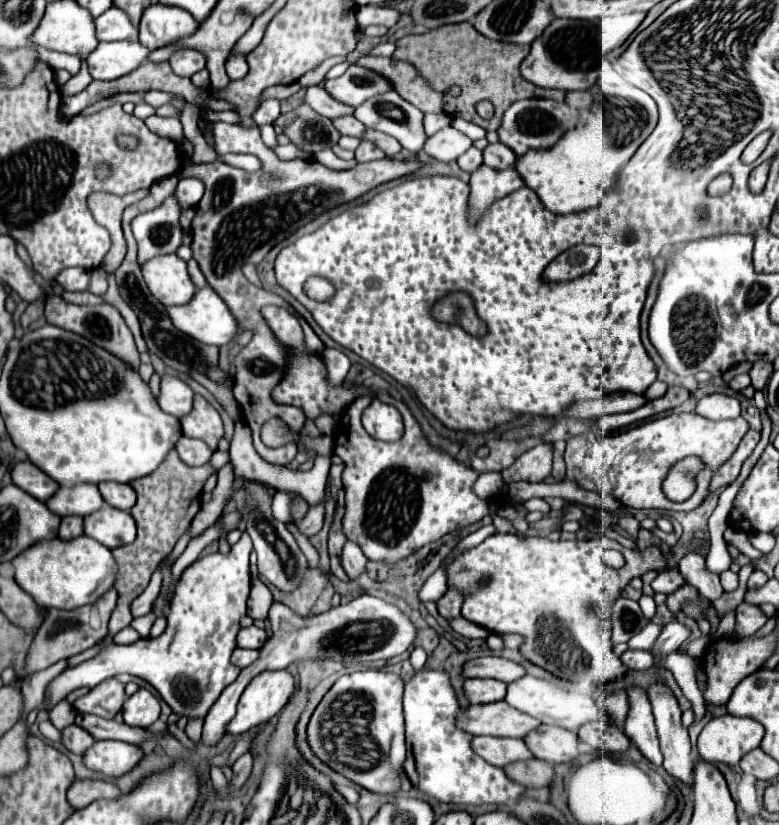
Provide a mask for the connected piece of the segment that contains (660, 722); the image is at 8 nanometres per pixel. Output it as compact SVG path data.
M648 691L656 717L664 769L686 783L692 781L692 757L688 729L682 725L682 709L672 691Z

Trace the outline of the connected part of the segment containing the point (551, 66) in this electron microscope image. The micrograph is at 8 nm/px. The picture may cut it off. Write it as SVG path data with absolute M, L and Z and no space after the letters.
M554 19L546 31L532 43L528 57L522 61L522 77L546 89L590 89L598 81L600 67L600 27L590 21Z

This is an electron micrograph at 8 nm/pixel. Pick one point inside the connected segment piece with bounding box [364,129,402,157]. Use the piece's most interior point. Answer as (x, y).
(389, 145)

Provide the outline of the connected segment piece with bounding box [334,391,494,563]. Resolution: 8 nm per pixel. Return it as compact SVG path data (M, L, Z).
M378 391L374 395L378 401L394 405L402 413L404 427L406 427L402 439L394 441L394 443L384 443L384 441L370 437L364 431L364 427L360 423L360 415L362 415L364 407L370 405L372 397L362 395L346 409L344 427L336 429L334 453L340 455L346 463L346 469L342 473L342 483L344 483L344 491L346 491L346 515L344 515L346 537L350 541L358 543L368 559L394 563L398 559L404 559L404 555L408 557L410 553L424 547L426 543L432 543L446 533L468 527L468 525L484 519L486 515L492 515L494 511L492 511L492 501L478 497L472 489L474 481L480 477L480 471L460 463L454 457L448 457L446 451L430 445L430 441L424 437L424 431L420 429L420 423L414 419L414 415L406 407L406 403L394 399L388 391Z

